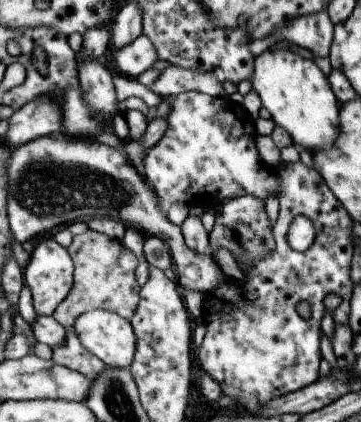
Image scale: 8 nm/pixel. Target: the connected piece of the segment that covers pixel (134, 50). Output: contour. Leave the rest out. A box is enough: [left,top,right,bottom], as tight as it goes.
[115,35,160,80]

